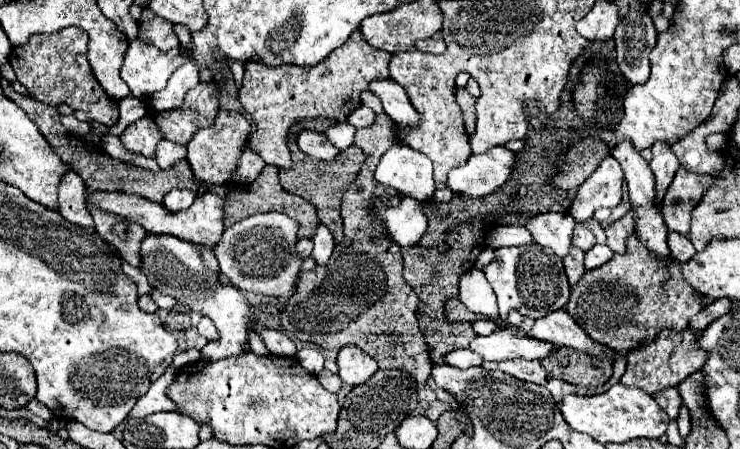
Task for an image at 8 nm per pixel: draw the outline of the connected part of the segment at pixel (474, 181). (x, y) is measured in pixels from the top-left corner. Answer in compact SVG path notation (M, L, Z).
M493 146L485 154L471 154L471 158L449 172L447 186L455 194L479 198L497 190L513 172L515 154L503 146Z

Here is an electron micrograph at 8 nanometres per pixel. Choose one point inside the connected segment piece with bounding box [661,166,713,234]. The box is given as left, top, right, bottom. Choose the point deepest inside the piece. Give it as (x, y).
(687, 189)

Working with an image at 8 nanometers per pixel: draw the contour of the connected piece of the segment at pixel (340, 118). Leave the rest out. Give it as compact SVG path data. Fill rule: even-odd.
M355 30L343 46L333 50L317 66L283 64L271 68L255 60L247 62L243 88L239 90L239 102L257 124L257 132L249 138L257 138L257 150L261 150L261 158L277 168L289 166L291 154L287 148L287 130L291 124L307 116L325 116L335 122L345 122L347 116L361 104L359 94L367 90L369 82L377 78L389 78L389 60L391 54L373 50L365 38L361 38L361 32Z

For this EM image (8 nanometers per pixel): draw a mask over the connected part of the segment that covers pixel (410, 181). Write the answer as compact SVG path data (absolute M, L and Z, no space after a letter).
M399 142L381 156L381 162L375 168L375 180L405 196L413 196L419 202L429 200L435 192L433 164L425 154Z

